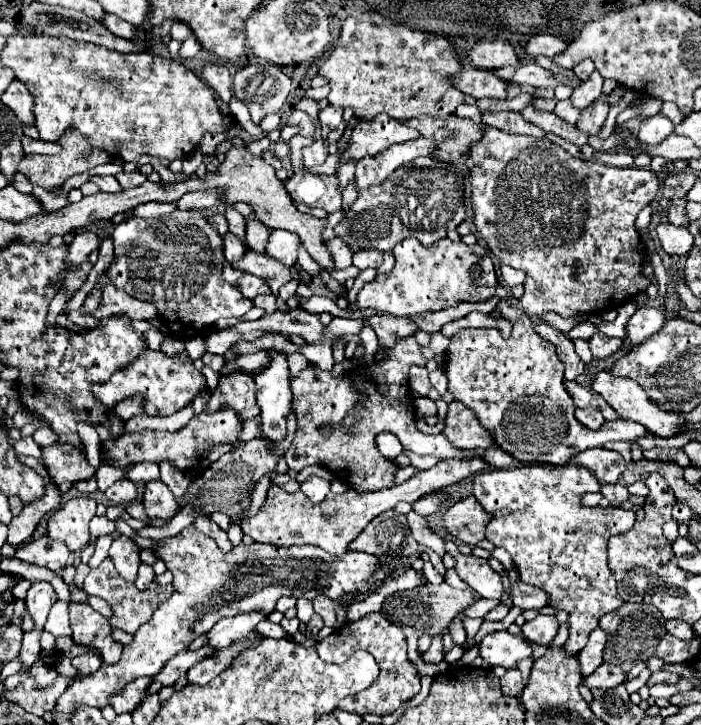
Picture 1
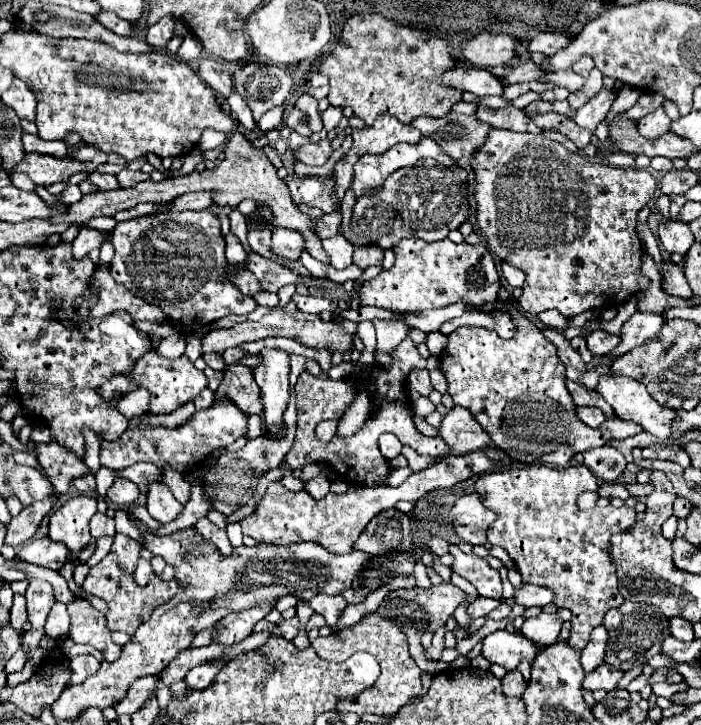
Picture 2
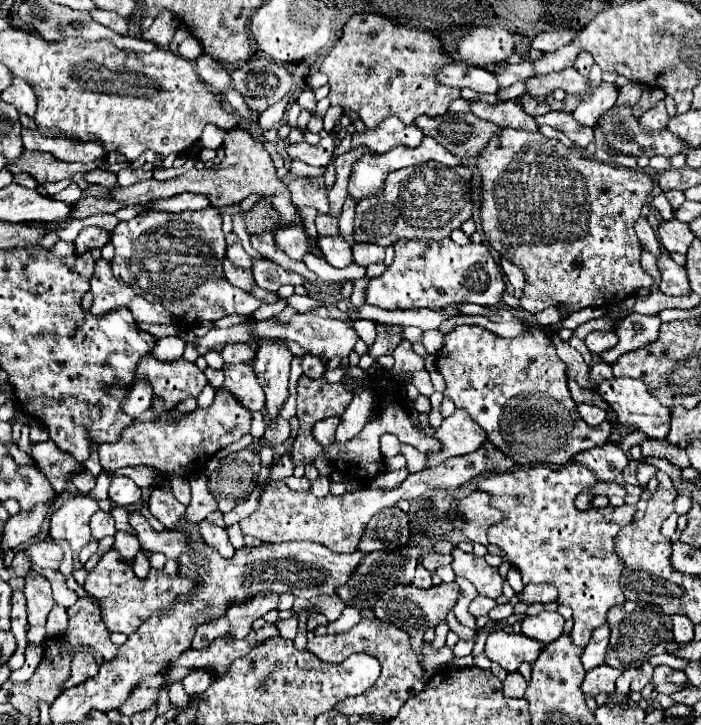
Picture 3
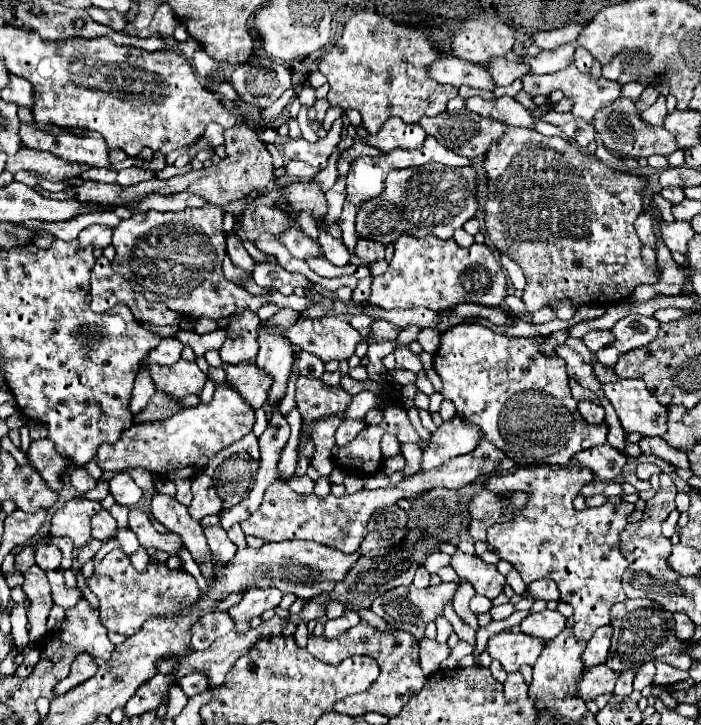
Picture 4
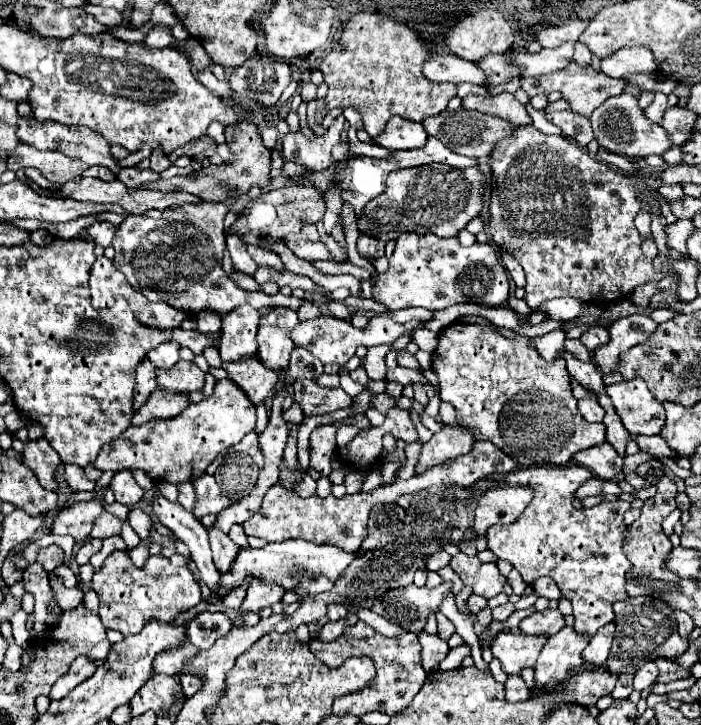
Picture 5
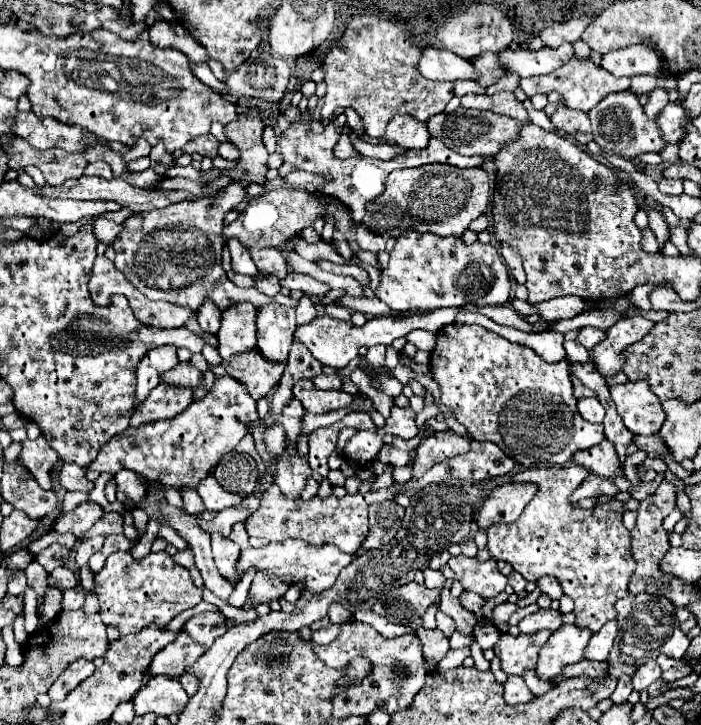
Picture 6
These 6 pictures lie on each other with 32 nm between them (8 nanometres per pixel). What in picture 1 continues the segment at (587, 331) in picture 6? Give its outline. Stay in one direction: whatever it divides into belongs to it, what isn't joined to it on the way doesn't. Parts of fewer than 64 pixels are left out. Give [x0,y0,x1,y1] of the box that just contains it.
[590,332,624,360]

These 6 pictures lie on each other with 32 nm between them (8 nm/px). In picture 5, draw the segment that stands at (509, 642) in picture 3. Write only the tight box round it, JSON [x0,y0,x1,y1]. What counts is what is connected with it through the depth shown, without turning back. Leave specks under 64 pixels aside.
[490,632,546,674]

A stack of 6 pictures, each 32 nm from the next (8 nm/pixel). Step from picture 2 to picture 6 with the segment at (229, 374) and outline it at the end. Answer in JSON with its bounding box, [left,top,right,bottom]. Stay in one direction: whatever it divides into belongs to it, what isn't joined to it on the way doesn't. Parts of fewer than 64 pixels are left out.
[222,350,286,400]

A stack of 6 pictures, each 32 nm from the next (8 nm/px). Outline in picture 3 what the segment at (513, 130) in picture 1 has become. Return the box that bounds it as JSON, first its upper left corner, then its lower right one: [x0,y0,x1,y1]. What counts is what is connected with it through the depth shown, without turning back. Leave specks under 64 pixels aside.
[470,100,538,132]

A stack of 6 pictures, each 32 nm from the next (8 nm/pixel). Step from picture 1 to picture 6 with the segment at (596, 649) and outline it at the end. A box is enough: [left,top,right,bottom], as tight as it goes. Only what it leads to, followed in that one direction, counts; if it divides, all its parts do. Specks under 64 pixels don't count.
[584,620,618,662]

